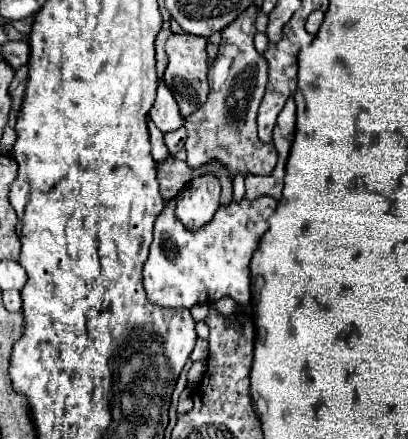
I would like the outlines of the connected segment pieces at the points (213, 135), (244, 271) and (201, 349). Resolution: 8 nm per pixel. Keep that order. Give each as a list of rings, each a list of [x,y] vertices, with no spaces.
[[[247,8],[237,16],[233,24],[221,30],[219,54],[209,70],[209,98],[207,102],[189,118],[185,118],[187,128],[187,166],[199,168],[211,160],[223,164],[231,178],[241,176],[269,176],[277,162],[275,150],[261,150],[261,140],[257,138],[257,110],[265,94],[267,84],[267,60],[255,50],[255,18],[257,10]]]
[[[261,196],[255,200],[241,200],[239,204],[231,202],[229,206],[221,206],[209,224],[205,224],[195,232],[189,232],[175,216],[175,200],[168,201],[163,212],[155,220],[151,252],[143,266],[143,286],[147,298],[165,308],[191,308],[195,304],[213,304],[223,296],[231,296],[237,304],[247,304],[251,300],[249,262],[259,246],[261,236],[269,230],[267,218],[275,212],[275,206],[277,202],[269,196]]]
[[[197,338],[197,344],[195,344],[193,352],[191,352],[191,360],[193,360],[193,362],[197,362],[197,360],[205,360],[205,358],[207,358],[207,352],[209,352],[209,344],[207,344],[207,340]]]

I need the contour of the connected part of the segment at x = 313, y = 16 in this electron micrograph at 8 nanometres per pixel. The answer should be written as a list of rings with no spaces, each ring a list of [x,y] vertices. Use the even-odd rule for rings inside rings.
[[[311,12],[309,14],[309,18],[307,18],[307,24],[305,24],[305,30],[311,34],[311,36],[315,36],[317,34],[317,30],[319,30],[319,26],[321,26],[321,22],[323,22],[323,12]]]

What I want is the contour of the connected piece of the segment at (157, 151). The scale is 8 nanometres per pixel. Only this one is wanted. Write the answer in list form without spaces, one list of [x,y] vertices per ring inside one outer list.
[[[149,120],[149,134],[151,134],[151,156],[157,164],[161,164],[169,156],[169,152],[163,142],[163,132],[157,130],[157,126],[151,120]]]

